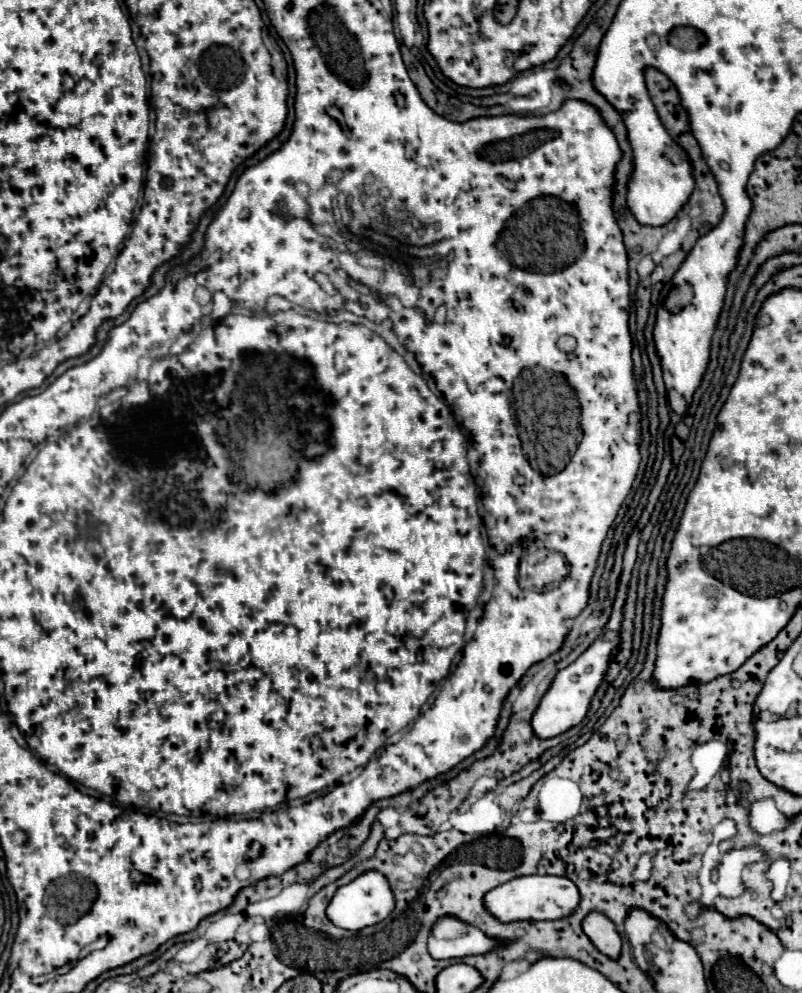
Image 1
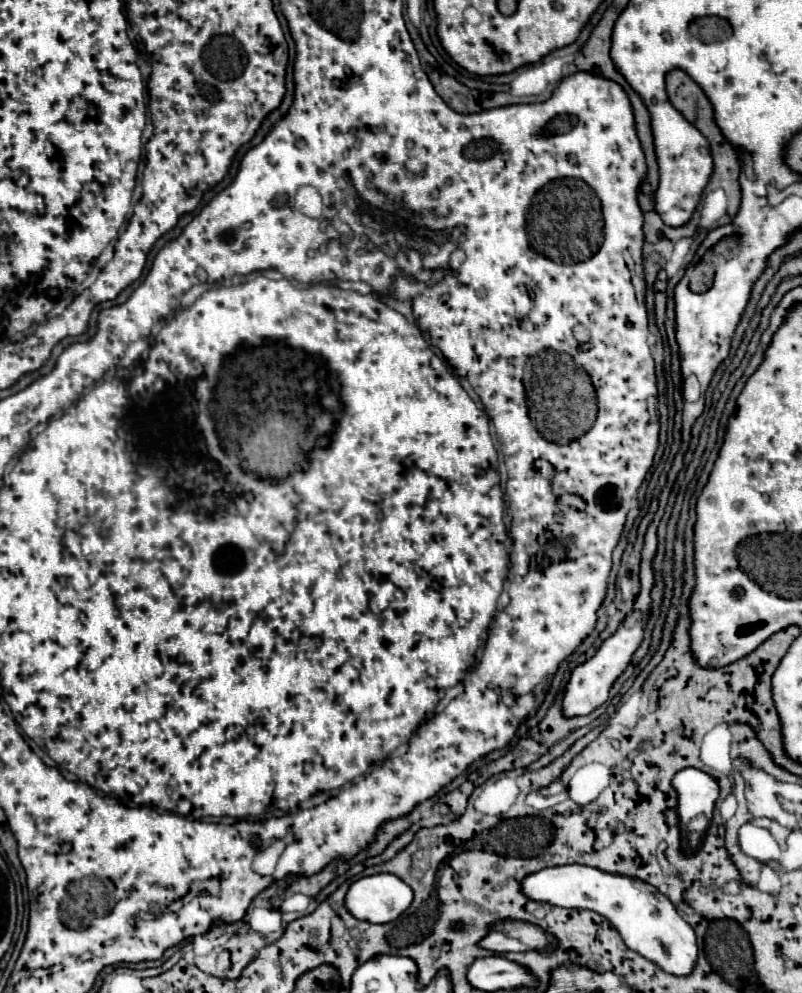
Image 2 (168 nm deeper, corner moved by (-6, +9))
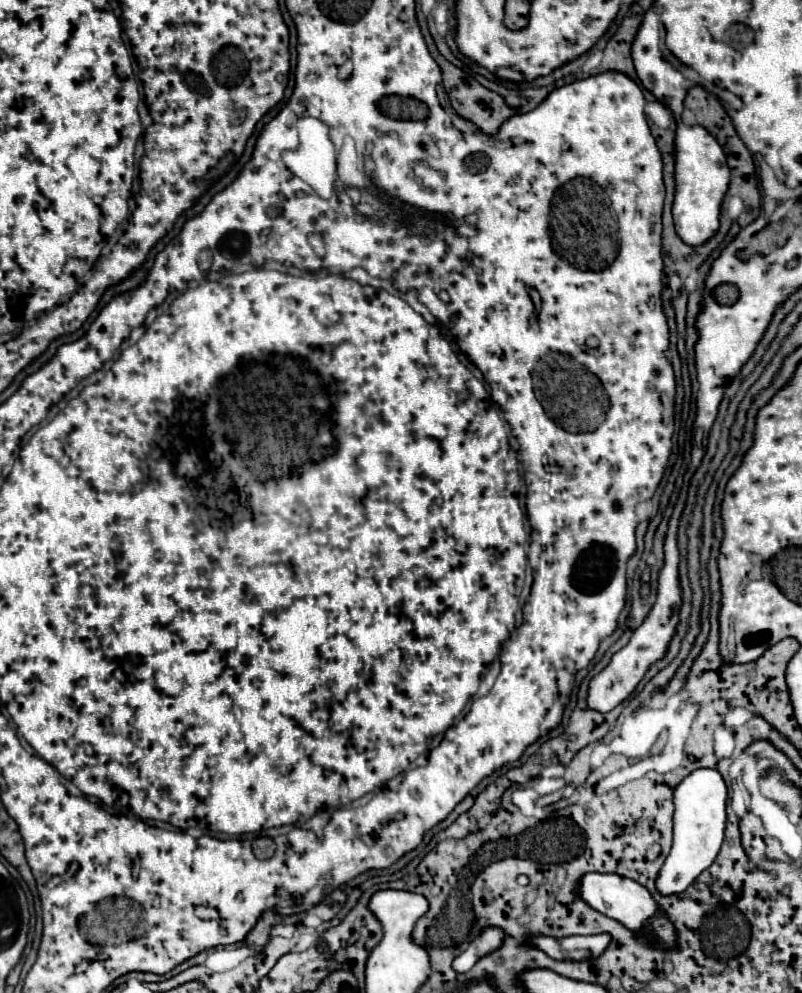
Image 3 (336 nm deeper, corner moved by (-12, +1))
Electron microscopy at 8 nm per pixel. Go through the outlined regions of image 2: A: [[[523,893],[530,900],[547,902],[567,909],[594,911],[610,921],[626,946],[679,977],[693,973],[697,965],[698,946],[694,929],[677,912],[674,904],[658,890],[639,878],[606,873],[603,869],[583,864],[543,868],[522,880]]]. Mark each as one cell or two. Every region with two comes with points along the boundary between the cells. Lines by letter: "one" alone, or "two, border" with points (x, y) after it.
A: one

